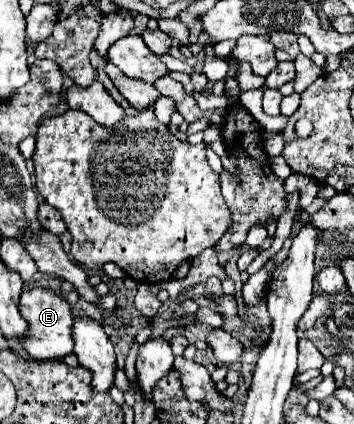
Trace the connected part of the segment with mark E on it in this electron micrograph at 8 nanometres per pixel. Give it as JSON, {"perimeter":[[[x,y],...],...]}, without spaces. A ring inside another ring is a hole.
{"perimeter":[[[32,288],[24,290],[20,298],[20,312],[28,322],[28,334],[20,342],[26,352],[36,360],[62,360],[64,356],[72,354],[74,338],[72,338],[72,326],[74,326],[74,314],[70,302],[50,290],[50,288]]]}

